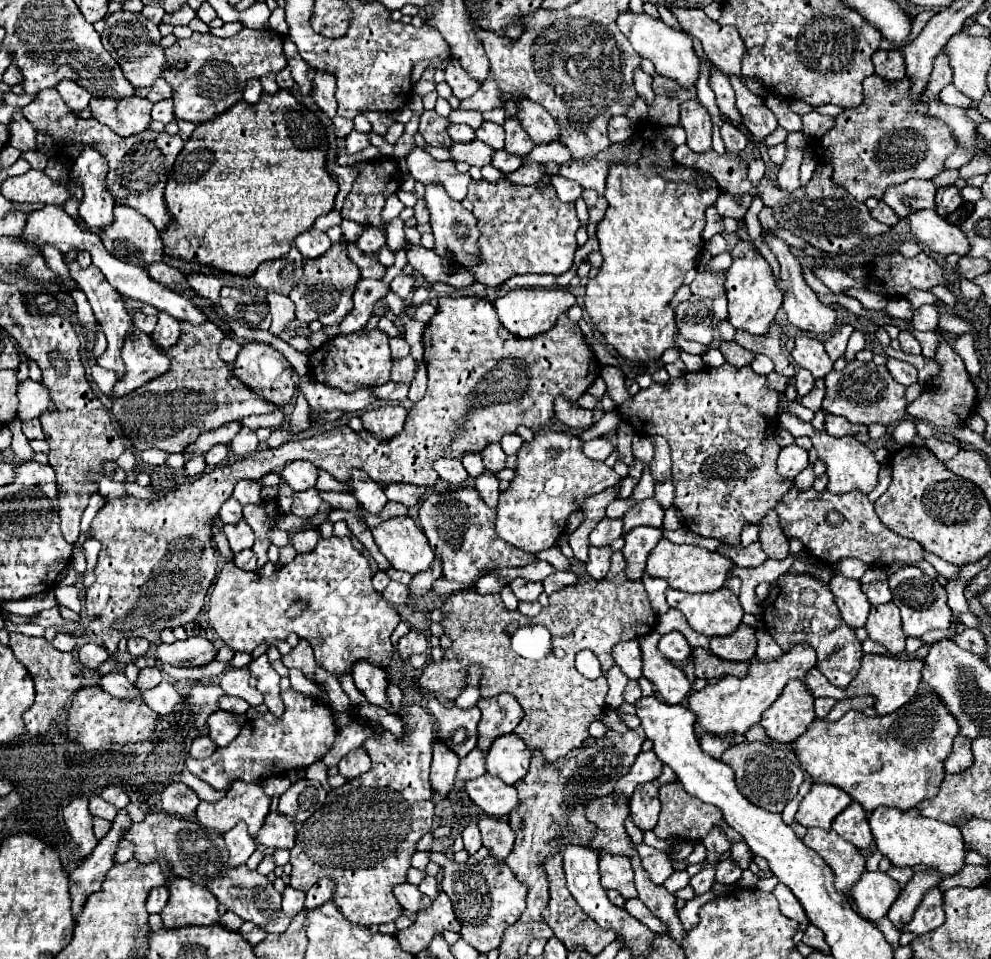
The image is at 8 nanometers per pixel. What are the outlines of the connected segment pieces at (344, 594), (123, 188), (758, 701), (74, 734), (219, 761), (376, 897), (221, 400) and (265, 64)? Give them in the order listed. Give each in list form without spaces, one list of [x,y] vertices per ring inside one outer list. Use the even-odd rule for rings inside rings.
[[[322,538],[318,540],[316,548],[306,554],[296,554],[296,558],[282,566],[274,576],[260,578],[254,572],[238,570],[232,562],[226,562],[218,578],[214,580],[210,600],[208,600],[208,620],[218,632],[218,636],[224,640],[224,644],[232,650],[240,652],[252,652],[258,644],[276,646],[276,640],[286,640],[286,636],[294,630],[300,638],[306,638],[312,648],[316,662],[324,666],[328,672],[344,674],[350,672],[350,664],[354,660],[368,660],[374,666],[386,666],[392,660],[394,648],[390,642],[390,634],[400,622],[400,614],[394,606],[390,606],[374,588],[372,588],[372,570],[368,564],[368,558],[358,552],[350,538]],[[294,600],[306,600],[310,606],[304,610],[304,614],[296,620],[288,620],[284,616],[286,608]]]
[[[56,88],[42,90],[30,104],[22,108],[22,114],[28,122],[32,122],[36,132],[50,136],[54,140],[54,152],[64,154],[70,162],[74,162],[84,152],[84,148],[98,150],[108,162],[110,170],[106,176],[106,188],[114,196],[116,204],[122,202],[124,206],[130,206],[136,212],[144,214],[158,228],[158,232],[162,232],[172,222],[172,214],[166,210],[164,202],[164,188],[174,160],[184,146],[184,140],[180,136],[144,130],[140,134],[122,138],[94,118],[82,120],[76,114],[68,112],[68,106],[64,104]]]
[[[798,644],[790,652],[786,652],[782,658],[750,664],[748,674],[744,678],[724,676],[714,686],[692,690],[688,698],[688,708],[696,716],[696,738],[700,740],[704,732],[712,736],[728,736],[728,734],[744,736],[752,726],[760,722],[762,712],[778,700],[784,686],[792,678],[804,678],[804,674],[814,664],[816,664],[816,652],[806,644]]]
[[[90,686],[78,690],[72,700],[68,722],[58,726],[68,738],[80,742],[86,750],[106,750],[110,744],[136,744],[150,738],[158,714],[152,712],[146,704],[134,700],[120,700],[106,694],[100,686]]]
[[[294,688],[282,692],[282,700],[285,706],[282,716],[266,712],[260,718],[246,722],[234,742],[218,748],[212,756],[204,760],[188,758],[186,768],[200,780],[208,782],[212,788],[226,790],[236,780],[262,784],[270,776],[288,772],[292,768],[308,768],[316,760],[322,760],[322,756],[332,748],[336,738],[336,726],[330,706],[306,698]]]
[[[408,704],[402,722],[404,736],[400,740],[380,724],[368,724],[378,730],[378,736],[362,744],[372,758],[372,768],[332,790],[324,806],[300,824],[296,846],[290,850],[290,886],[308,890],[324,876],[334,880],[334,904],[346,920],[360,926],[380,926],[402,914],[392,888],[406,882],[416,842],[432,828],[434,802],[428,782],[434,736],[432,714],[418,704]]]
[[[178,324],[182,330],[178,342],[170,348],[158,346],[158,350],[168,354],[170,370],[146,382],[138,390],[118,398],[112,406],[112,416],[136,450],[158,448],[170,454],[184,452],[186,444],[194,442],[200,432],[242,420],[250,414],[266,414],[278,410],[274,404],[264,402],[260,396],[242,386],[242,382],[232,374],[232,368],[224,360],[220,360],[218,346],[224,338],[224,332],[216,324]]]
[[[242,28],[240,34],[232,38],[218,38],[214,34],[194,32],[186,40],[178,40],[166,54],[166,70],[162,78],[172,86],[174,94],[174,116],[176,120],[188,120],[194,124],[212,120],[214,116],[226,112],[232,104],[242,100],[242,92],[248,78],[260,78],[268,72],[278,74],[284,66],[282,36],[274,30],[250,30]],[[186,62],[186,68],[176,68],[174,64]]]

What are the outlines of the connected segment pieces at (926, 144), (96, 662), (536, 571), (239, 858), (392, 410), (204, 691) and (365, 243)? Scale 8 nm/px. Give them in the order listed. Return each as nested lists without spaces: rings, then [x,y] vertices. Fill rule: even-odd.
[[[946,52],[934,58],[934,70],[922,94],[922,102],[910,100],[908,78],[886,82],[872,74],[864,80],[864,102],[858,108],[846,108],[842,114],[834,116],[834,126],[818,142],[810,144],[810,150],[818,160],[834,168],[834,184],[842,186],[858,202],[866,202],[866,198],[882,200],[888,186],[912,178],[930,180],[944,170],[942,162],[954,152],[954,138],[944,122],[926,118],[926,100],[938,98],[940,90],[950,82],[952,70]]]
[[[94,642],[84,644],[78,650],[78,660],[90,670],[98,670],[102,666],[102,662],[106,662],[108,658],[110,658],[110,654],[100,644],[94,644]]]
[[[534,562],[530,566],[524,566],[524,568],[508,568],[508,570],[498,570],[500,578],[504,580],[514,580],[514,578],[526,578],[526,580],[532,580],[532,582],[542,582],[546,580],[550,574],[554,572],[554,566],[548,564],[548,562]]]
[[[236,824],[230,832],[224,834],[226,840],[226,848],[230,852],[230,860],[228,864],[232,868],[238,868],[242,864],[246,864],[246,860],[252,856],[252,852],[256,850],[254,840],[248,836],[246,824]]]
[[[386,404],[374,410],[366,410],[362,414],[362,424],[366,430],[376,434],[380,440],[386,440],[398,434],[398,430],[402,430],[406,414],[408,414],[406,408],[398,404]]]
[[[194,686],[190,690],[190,712],[194,714],[196,718],[196,728],[200,734],[206,734],[206,718],[218,710],[218,698],[224,696],[222,688],[220,686]]]
[[[366,226],[364,232],[362,232],[362,236],[360,236],[358,242],[356,242],[356,246],[358,246],[362,252],[366,252],[366,254],[376,252],[376,250],[378,250],[380,246],[384,246],[384,244],[386,244],[384,234],[382,234],[378,228],[374,228],[374,226]]]

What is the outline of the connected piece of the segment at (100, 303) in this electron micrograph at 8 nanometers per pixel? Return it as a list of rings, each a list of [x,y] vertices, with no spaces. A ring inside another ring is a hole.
[[[72,262],[72,264],[70,264],[70,274],[72,274],[72,278],[82,286],[82,290],[86,292],[88,302],[90,302],[94,314],[96,314],[96,320],[102,324],[104,334],[106,334],[106,340],[108,340],[108,350],[98,358],[98,364],[104,366],[104,368],[116,370],[118,376],[122,376],[122,374],[124,374],[124,362],[122,362],[122,358],[120,358],[120,350],[122,350],[122,342],[124,342],[124,338],[126,338],[126,334],[128,334],[128,330],[130,330],[130,326],[132,326],[130,314],[128,314],[128,310],[126,310],[126,306],[124,306],[122,296],[118,294],[118,290],[114,290],[112,284],[108,284],[108,280],[100,274],[100,270],[98,270],[96,266],[90,266],[90,268],[82,270],[76,262]]]

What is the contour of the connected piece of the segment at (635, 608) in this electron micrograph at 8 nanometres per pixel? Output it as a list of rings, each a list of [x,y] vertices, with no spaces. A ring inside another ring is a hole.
[[[614,552],[606,578],[594,580],[588,574],[580,576],[576,586],[568,586],[550,594],[548,606],[544,606],[542,612],[534,618],[528,618],[518,610],[508,612],[500,600],[500,594],[482,596],[474,588],[452,594],[442,604],[444,616],[440,620],[444,634],[452,640],[452,646],[444,652],[442,660],[432,660],[424,666],[422,674],[416,678],[420,692],[424,696],[452,702],[466,688],[470,666],[478,666],[482,670],[478,682],[482,698],[508,692],[520,702],[524,718],[516,726],[514,734],[526,742],[526,746],[532,750],[532,756],[542,754],[548,762],[554,762],[574,748],[584,746],[584,742],[590,738],[588,726],[596,722],[606,708],[604,698],[608,692],[608,682],[606,676],[596,680],[584,678],[574,666],[574,656],[580,650],[590,648],[600,660],[602,672],[606,672],[614,664],[614,644],[620,640],[646,636],[656,626],[656,616],[650,608],[642,582],[628,580],[624,566],[624,556]],[[524,624],[542,624],[550,630],[552,652],[544,660],[524,660],[510,648],[512,632]]]

